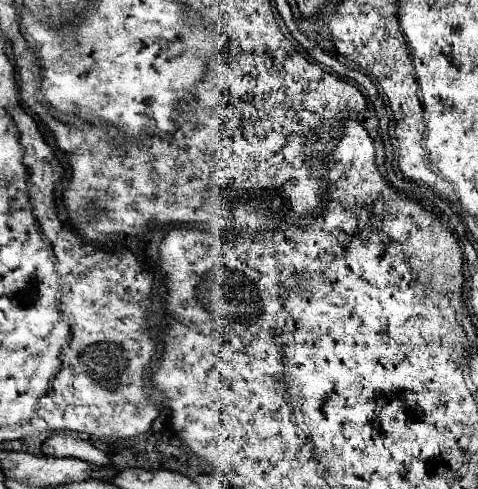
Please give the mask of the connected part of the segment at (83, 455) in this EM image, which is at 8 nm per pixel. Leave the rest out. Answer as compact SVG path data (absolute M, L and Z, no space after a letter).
M56 433L56 435L48 437L42 445L42 451L48 457L76 457L76 459L88 461L96 467L110 465L108 457L100 449L96 449L92 443L88 443L84 439L76 439L66 433Z

